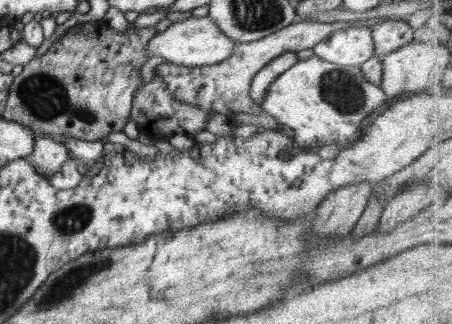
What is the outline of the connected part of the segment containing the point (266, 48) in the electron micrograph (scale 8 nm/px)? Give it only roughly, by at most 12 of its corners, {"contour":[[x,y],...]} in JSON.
{"contour":[[297,20],[236,43],[214,65],[154,68],[176,100],[225,114],[261,114],[253,77],[274,58],[313,48],[363,22]]}

